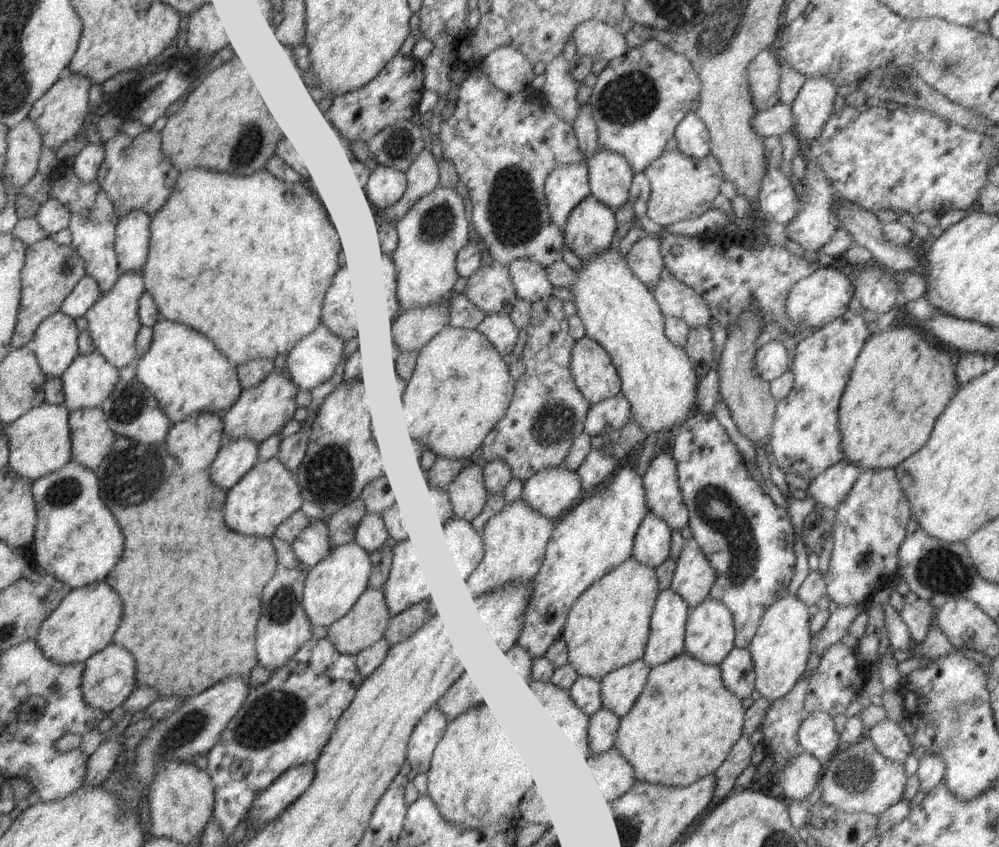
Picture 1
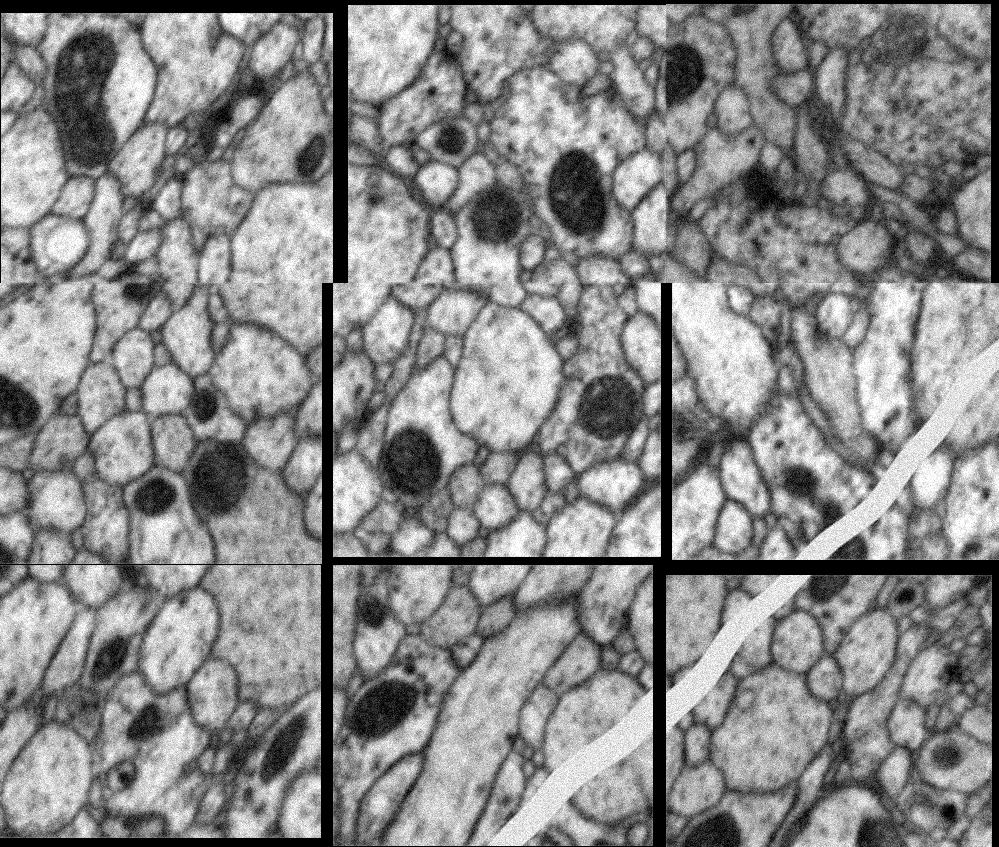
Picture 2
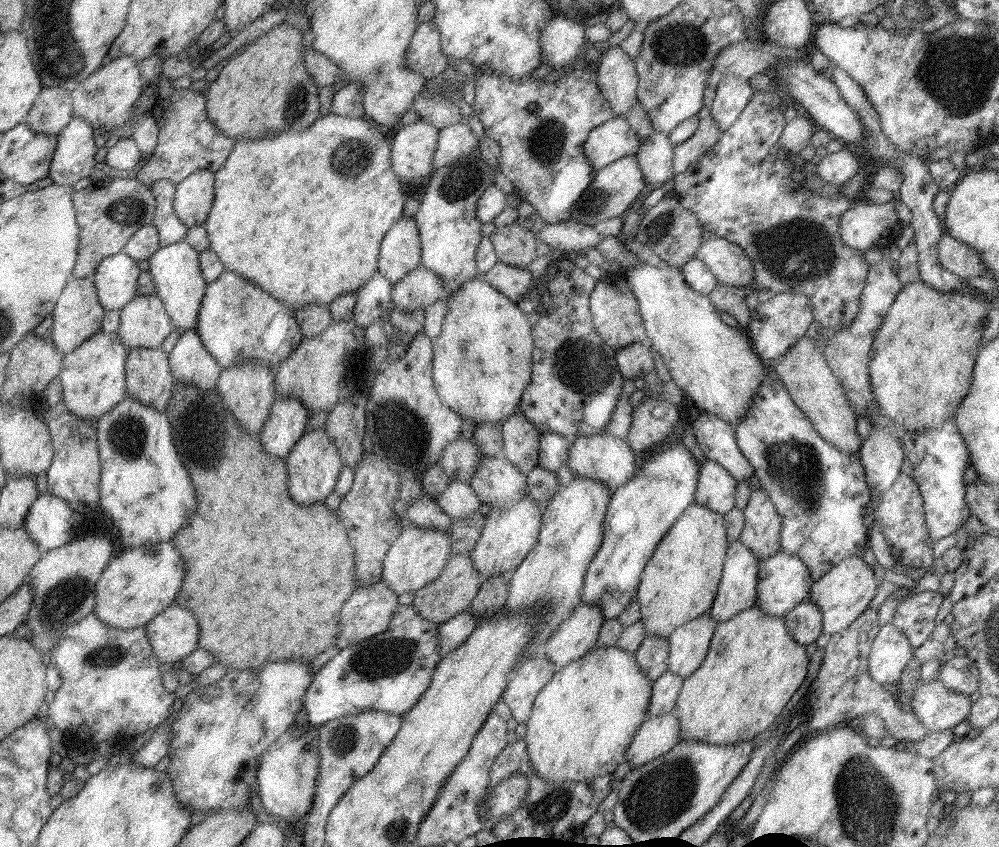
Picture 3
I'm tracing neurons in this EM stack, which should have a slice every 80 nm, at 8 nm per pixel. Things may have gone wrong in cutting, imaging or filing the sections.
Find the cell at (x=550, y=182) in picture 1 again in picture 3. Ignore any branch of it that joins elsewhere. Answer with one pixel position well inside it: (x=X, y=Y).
(x=610, y=142)

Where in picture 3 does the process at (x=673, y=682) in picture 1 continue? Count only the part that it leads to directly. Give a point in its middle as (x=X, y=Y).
(x=750, y=674)

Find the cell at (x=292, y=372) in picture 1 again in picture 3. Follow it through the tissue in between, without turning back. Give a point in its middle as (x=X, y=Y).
(x=371, y=300)

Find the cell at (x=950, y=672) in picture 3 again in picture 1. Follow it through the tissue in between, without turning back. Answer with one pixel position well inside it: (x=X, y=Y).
(x=889, y=740)

